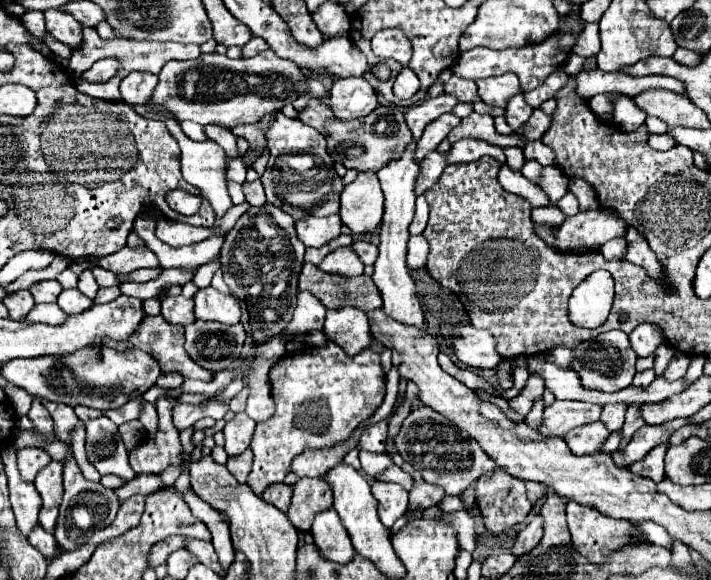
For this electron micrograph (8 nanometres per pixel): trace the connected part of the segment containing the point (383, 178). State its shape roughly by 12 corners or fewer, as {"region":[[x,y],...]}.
{"region":[[416,141],[378,171],[386,203],[372,279],[382,311],[424,331],[406,267]]}

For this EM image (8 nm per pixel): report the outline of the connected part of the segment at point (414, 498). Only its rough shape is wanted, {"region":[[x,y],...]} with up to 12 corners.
{"region":[[412,465],[402,469],[410,473],[408,517],[442,501],[444,491],[428,485]]}

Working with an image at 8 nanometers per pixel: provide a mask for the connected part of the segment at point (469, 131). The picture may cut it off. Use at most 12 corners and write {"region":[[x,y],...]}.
{"region":[[472,112],[448,133],[448,141],[474,138],[498,147],[522,147],[516,135],[500,135],[488,114]]}

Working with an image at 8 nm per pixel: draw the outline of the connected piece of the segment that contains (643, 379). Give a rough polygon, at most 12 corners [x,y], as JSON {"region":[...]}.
{"region":[[654,369],[634,375],[636,387],[648,387],[656,379]]}

